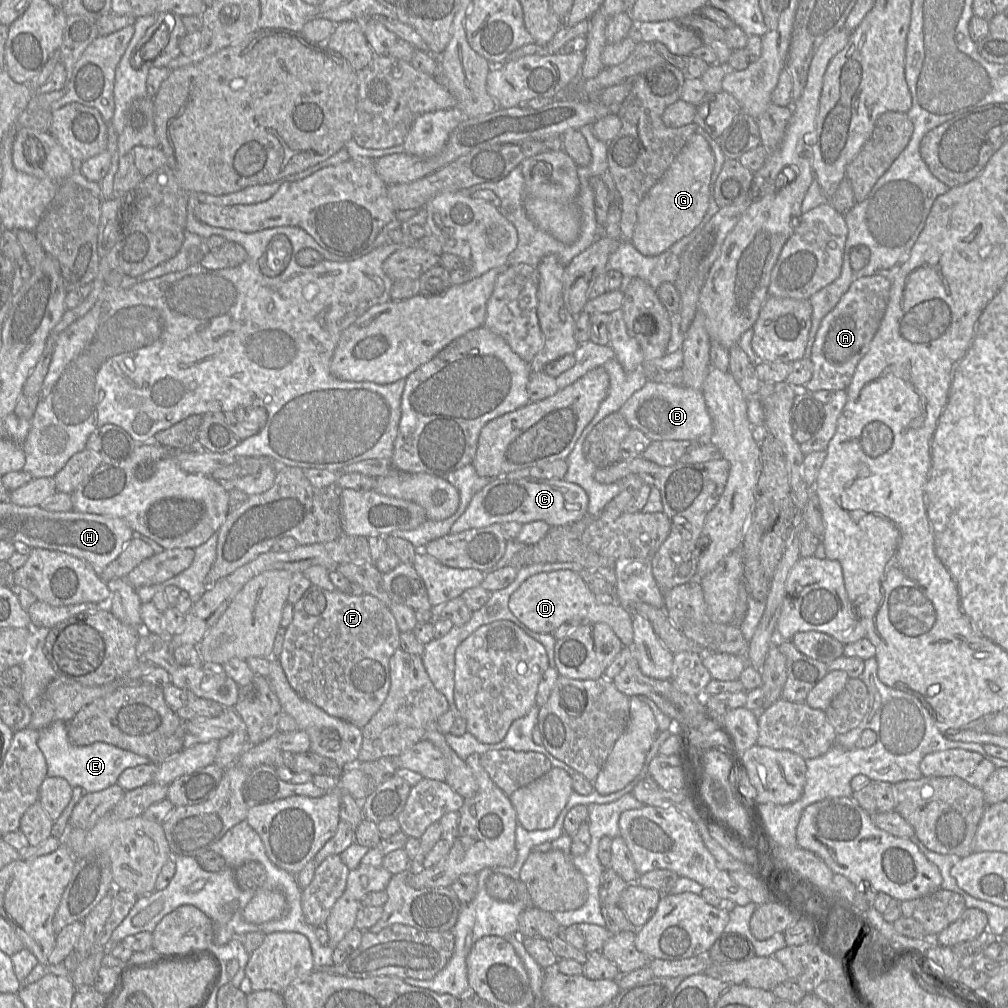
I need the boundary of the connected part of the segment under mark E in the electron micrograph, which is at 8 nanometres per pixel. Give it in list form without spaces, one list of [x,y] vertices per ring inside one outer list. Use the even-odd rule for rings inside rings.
[[[55,720],[38,731],[38,747],[46,759],[47,776],[62,777],[72,787],[82,787],[86,793],[98,792],[116,784],[127,768],[151,763],[146,757],[104,742],[85,746],[72,745],[68,739],[68,723],[62,720]]]

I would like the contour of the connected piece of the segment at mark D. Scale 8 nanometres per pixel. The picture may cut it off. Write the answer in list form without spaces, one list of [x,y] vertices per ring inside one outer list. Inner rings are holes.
[[[572,570],[541,572],[529,577],[510,596],[509,609],[521,622],[537,633],[553,633],[563,623],[578,619],[583,622],[606,623],[623,646],[633,645],[631,612],[618,602],[599,603],[580,574]]]

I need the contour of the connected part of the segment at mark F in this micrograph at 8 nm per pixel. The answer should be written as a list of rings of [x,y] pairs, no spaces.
[[[312,584],[293,605],[292,621],[286,628],[278,657],[291,687],[333,717],[364,727],[379,710],[390,688],[390,657],[399,648],[400,631],[391,610],[378,598],[363,593],[348,595]]]

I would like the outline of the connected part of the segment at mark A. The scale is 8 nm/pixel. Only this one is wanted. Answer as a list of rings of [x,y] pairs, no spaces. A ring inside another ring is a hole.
[[[874,275],[857,277],[838,304],[821,321],[812,347],[813,376],[804,390],[846,390],[859,361],[865,356],[881,324],[890,297],[892,281]]]

